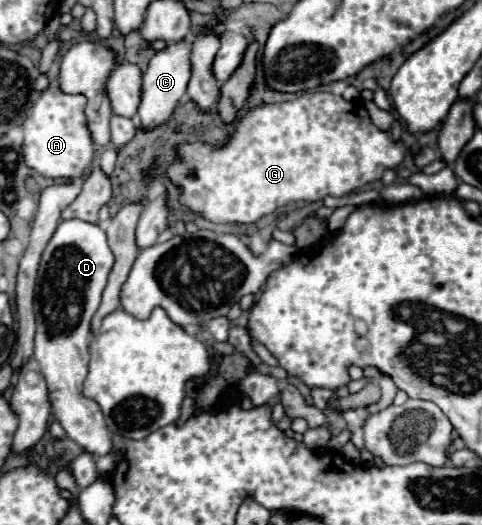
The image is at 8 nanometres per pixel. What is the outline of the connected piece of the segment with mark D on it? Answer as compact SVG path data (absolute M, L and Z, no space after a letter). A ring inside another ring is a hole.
M62 220L44 248L34 294L34 358L38 360L40 372L48 382L54 418L62 424L70 440L78 442L94 456L104 456L112 450L112 432L104 424L100 406L82 394L82 382L88 374L90 360L90 320L100 306L112 262L114 258L108 248L106 234L96 224Z

